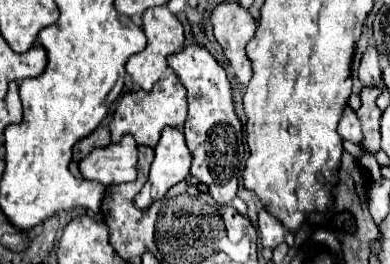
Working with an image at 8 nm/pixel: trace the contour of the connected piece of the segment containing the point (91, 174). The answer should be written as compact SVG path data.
M125 134L117 144L95 148L79 162L79 170L87 180L99 180L105 186L133 182L137 176L137 142Z

